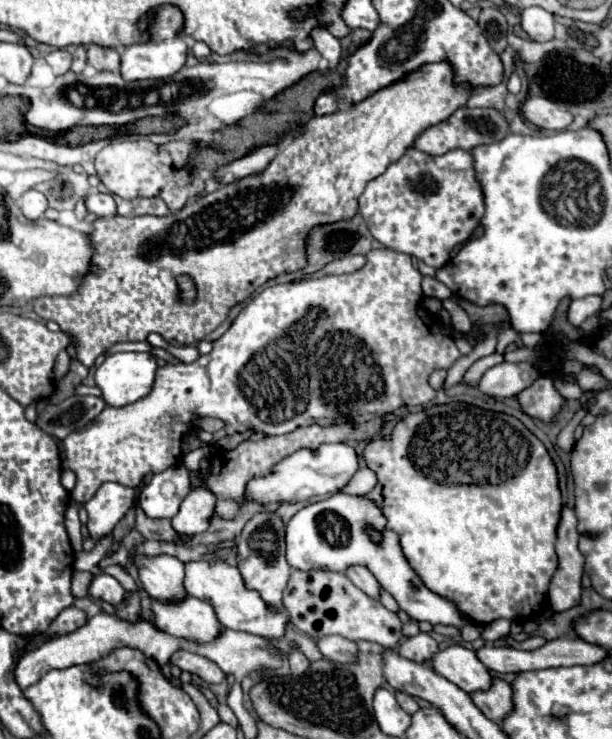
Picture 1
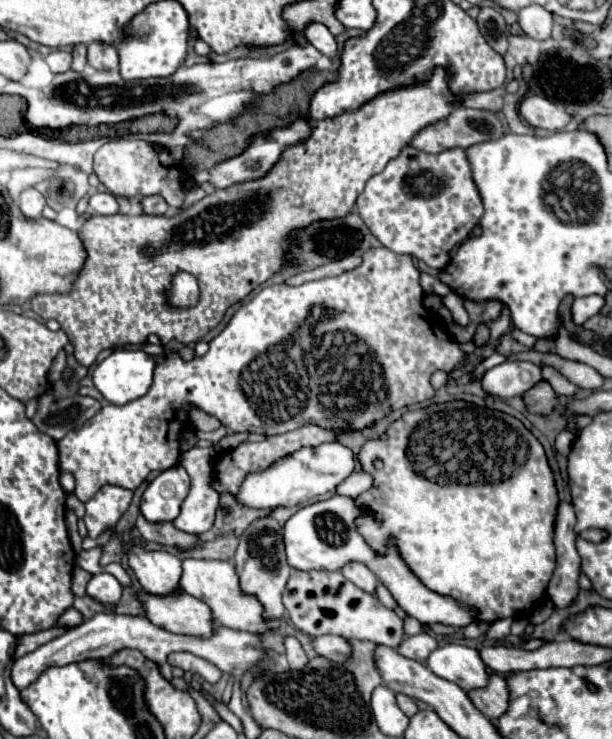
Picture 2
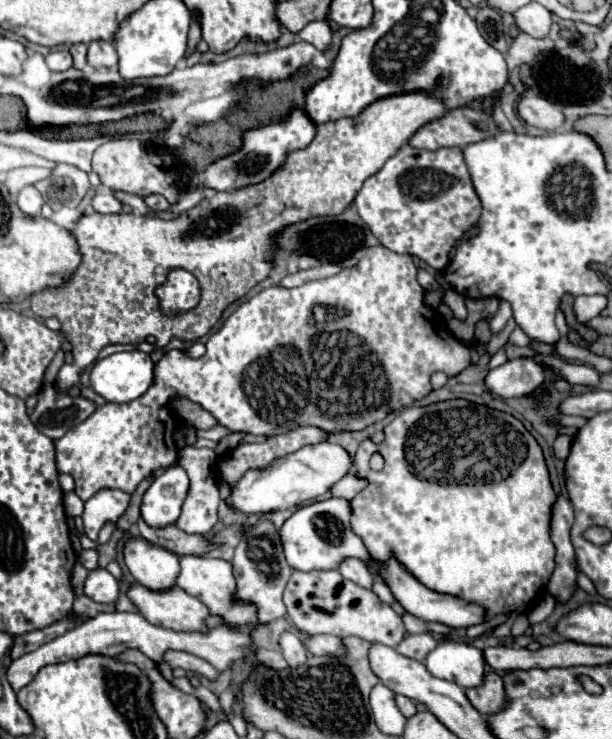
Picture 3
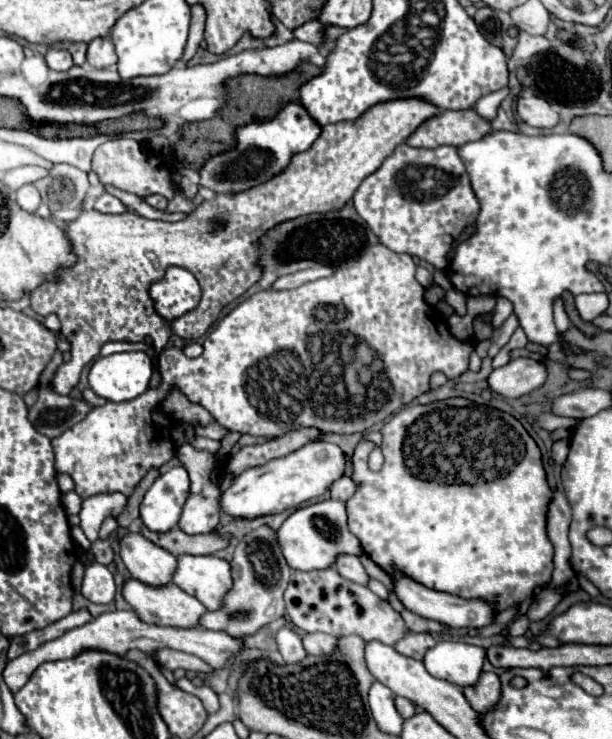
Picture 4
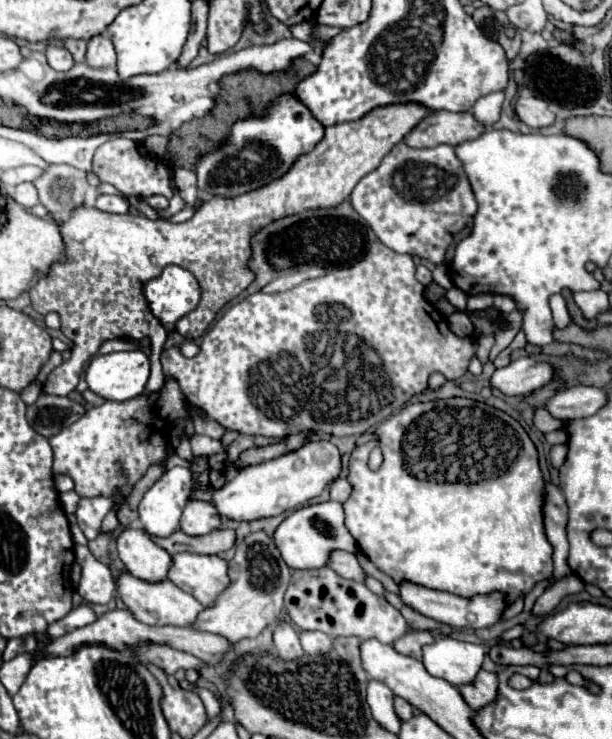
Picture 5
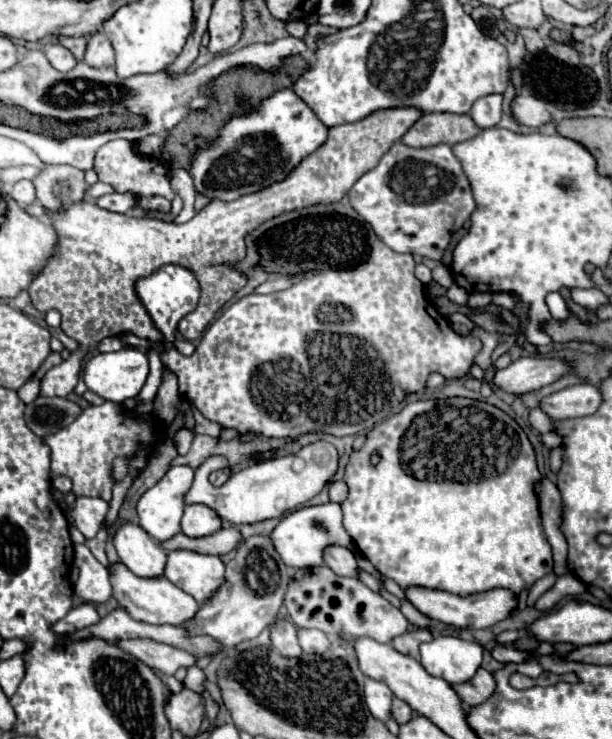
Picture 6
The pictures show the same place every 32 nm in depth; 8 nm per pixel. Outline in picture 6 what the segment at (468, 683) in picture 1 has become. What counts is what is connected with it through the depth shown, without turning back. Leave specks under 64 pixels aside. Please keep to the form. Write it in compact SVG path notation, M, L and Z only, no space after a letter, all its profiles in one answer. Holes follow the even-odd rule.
M440 636L420 646L420 662L428 674L444 678L450 684L472 680L480 668L484 646L454 636Z

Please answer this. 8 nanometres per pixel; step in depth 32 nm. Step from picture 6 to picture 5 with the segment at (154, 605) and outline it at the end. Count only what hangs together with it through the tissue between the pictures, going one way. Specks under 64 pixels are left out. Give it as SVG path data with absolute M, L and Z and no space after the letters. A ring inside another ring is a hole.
M122 574L120 580L116 582L116 592L124 600L124 604L130 608L136 620L144 624L154 624L154 626L192 626L192 620L204 610L204 606L194 598L188 596L184 590L176 588L170 580L164 582L144 582L140 578L134 578L132 574Z

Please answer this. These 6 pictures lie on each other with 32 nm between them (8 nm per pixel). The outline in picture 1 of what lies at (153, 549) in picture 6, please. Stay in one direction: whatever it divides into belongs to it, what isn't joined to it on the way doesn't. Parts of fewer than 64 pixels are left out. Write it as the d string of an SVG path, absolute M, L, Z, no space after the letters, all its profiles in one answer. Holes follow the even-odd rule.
M172 556L136 558L144 590L154 600L176 602L188 596L184 592L184 564Z

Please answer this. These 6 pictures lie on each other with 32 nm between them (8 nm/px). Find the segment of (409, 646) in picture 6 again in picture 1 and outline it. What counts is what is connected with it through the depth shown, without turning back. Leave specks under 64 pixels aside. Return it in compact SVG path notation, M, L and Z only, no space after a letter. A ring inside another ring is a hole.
M420 632L412 638L406 638L402 644L400 644L400 656L416 662L416 664L424 664L424 662L430 662L430 658L438 652L438 642Z

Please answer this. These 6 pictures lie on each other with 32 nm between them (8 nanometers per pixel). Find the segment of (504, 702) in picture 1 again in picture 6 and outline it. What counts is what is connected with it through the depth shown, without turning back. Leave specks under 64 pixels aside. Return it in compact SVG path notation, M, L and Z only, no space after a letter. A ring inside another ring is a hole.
M480 668L470 682L456 684L452 688L458 692L458 696L462 698L464 704L476 706L476 704L484 704L484 700L488 700L488 696L492 696L492 692L496 690L496 680L490 672Z

